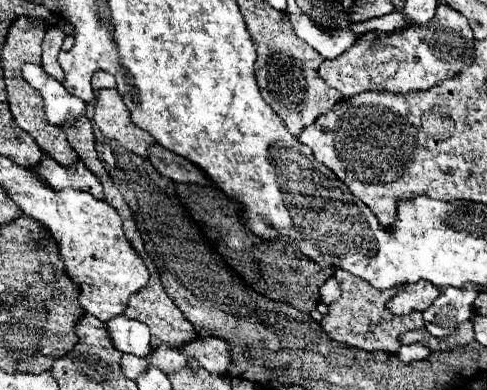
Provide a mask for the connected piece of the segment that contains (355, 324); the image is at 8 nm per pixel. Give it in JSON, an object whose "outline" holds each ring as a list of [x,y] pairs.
{"outline":[[[335,270],[335,280],[341,284],[341,298],[333,304],[329,304],[329,312],[321,318],[325,334],[335,340],[343,342],[361,350],[383,350],[383,352],[397,352],[401,348],[399,334],[415,328],[423,328],[423,314],[413,312],[407,316],[393,316],[387,310],[387,300],[397,294],[401,288],[391,288],[391,290],[377,290],[371,284],[363,282],[361,278],[345,272],[345,270]]]}

